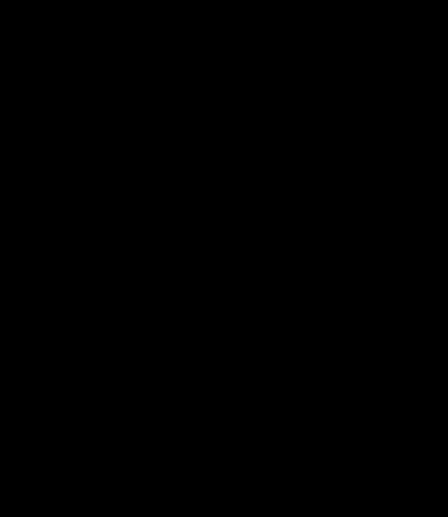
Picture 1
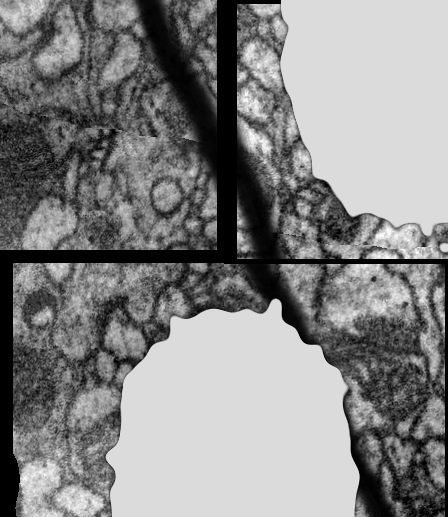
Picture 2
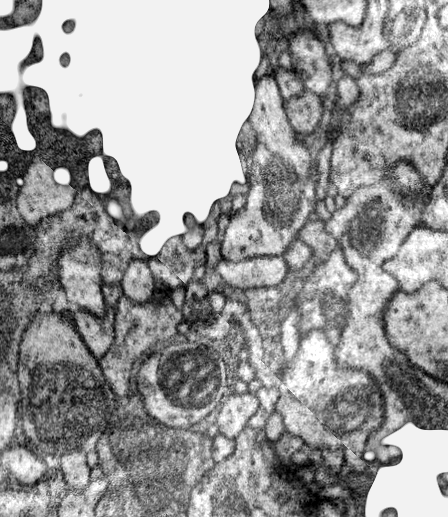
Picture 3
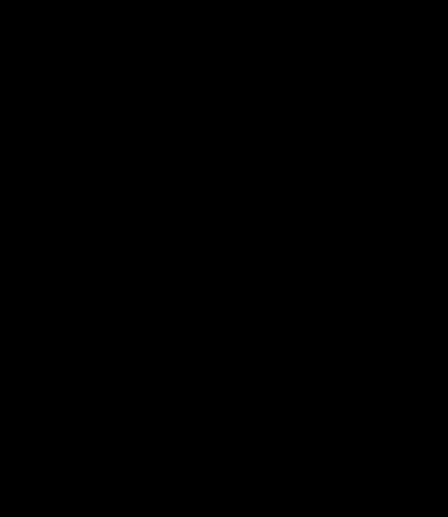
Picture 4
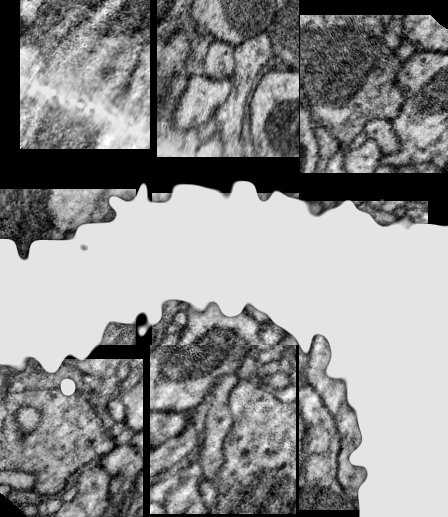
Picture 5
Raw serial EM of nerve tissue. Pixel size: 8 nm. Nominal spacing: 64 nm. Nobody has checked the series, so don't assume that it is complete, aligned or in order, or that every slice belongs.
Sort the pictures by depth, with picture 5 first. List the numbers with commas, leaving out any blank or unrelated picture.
5, 2, 3

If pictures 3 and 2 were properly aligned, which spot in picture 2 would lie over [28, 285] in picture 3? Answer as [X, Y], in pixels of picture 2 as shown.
[64, 344]

